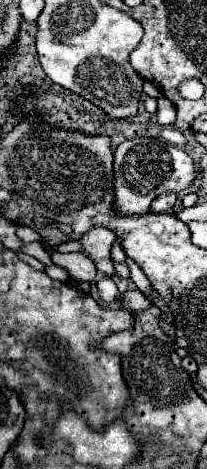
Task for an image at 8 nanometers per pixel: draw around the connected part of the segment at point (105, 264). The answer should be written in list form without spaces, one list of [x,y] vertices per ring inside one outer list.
[[[94,227],[90,233],[82,237],[82,253],[94,261],[100,275],[114,275],[110,259],[110,247],[114,243],[114,237],[116,235],[110,229],[102,227]]]

